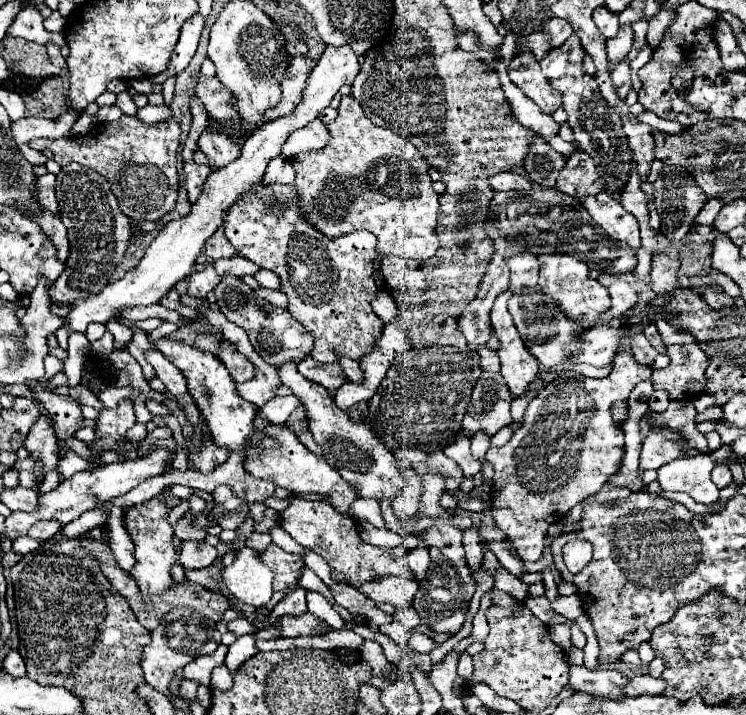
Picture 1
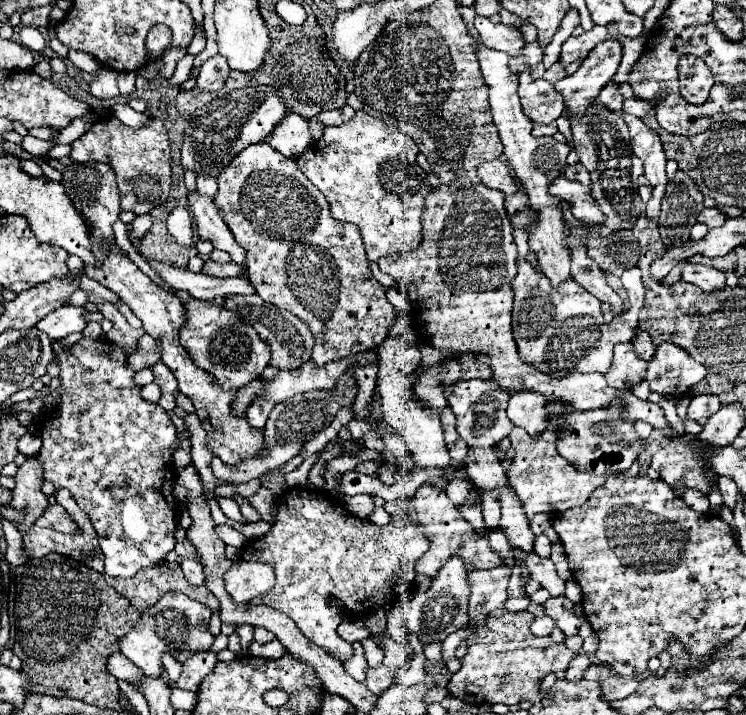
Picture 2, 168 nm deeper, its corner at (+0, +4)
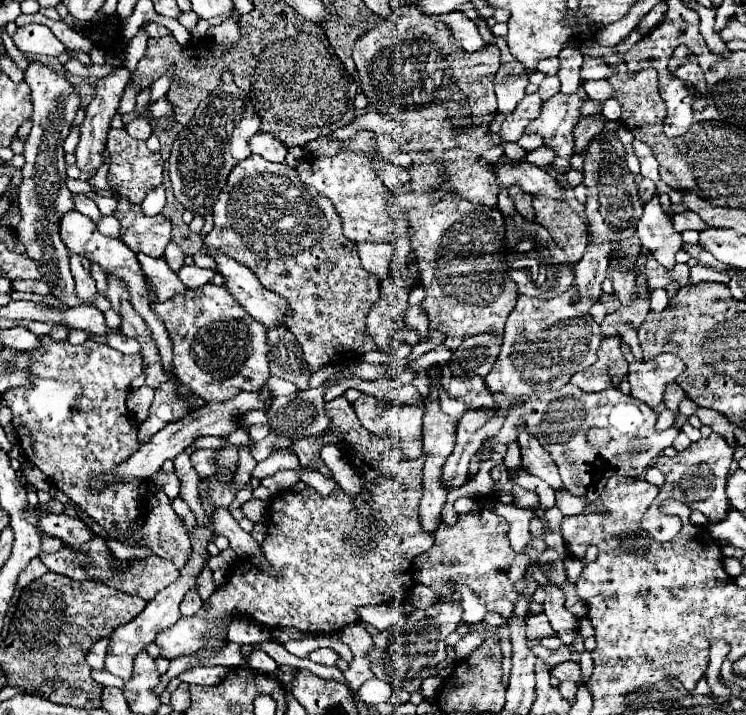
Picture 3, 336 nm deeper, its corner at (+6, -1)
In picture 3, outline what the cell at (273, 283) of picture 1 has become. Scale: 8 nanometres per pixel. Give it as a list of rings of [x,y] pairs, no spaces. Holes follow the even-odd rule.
[[[183,265],[183,267],[177,271],[177,277],[181,279],[181,283],[183,283],[185,287],[197,289],[197,285],[203,287],[205,283],[209,283],[209,281],[215,277],[215,271],[211,271],[211,269],[199,269],[199,267],[195,267],[195,265],[191,265],[191,267]]]

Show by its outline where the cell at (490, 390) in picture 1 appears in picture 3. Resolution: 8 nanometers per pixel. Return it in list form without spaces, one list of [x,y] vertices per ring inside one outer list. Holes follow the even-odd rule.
[[[425,369],[417,371],[417,373],[415,373],[415,379],[413,379],[411,383],[415,385],[415,389],[417,389],[423,397],[429,395],[429,381],[427,381],[427,371],[425,371]]]

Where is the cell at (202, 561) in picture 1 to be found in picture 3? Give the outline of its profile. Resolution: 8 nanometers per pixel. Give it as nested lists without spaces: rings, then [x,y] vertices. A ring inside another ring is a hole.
[[[191,589],[191,591],[185,595],[185,599],[181,601],[179,611],[181,611],[181,615],[183,615],[183,617],[191,617],[191,615],[195,615],[195,613],[201,609],[201,605],[203,605],[203,601],[199,599],[197,591],[195,591],[195,589]]]

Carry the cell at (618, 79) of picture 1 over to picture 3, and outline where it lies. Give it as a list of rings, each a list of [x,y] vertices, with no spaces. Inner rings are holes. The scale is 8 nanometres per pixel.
[[[581,117],[581,121],[573,127],[573,145],[577,155],[585,153],[585,145],[589,145],[589,141],[593,141],[593,137],[597,137],[603,131],[603,121],[605,117]]]

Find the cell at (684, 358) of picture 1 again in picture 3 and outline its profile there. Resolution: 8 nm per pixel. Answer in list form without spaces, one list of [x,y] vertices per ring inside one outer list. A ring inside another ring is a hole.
[[[663,353],[651,361],[635,361],[629,365],[629,385],[631,395],[637,401],[645,401],[651,409],[655,409],[663,401],[663,389],[667,383],[675,381],[677,375],[685,371],[685,365],[679,357],[671,353]]]

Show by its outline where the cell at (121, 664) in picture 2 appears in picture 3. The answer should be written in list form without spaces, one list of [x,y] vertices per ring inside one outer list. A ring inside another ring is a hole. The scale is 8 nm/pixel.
[[[109,637],[91,645],[91,649],[87,653],[87,663],[93,669],[103,669],[103,661],[105,661],[105,655],[107,655],[107,645],[109,645]]]

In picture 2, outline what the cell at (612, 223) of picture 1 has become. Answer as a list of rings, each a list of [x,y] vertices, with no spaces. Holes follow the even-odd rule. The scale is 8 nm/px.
[[[557,178],[549,192],[561,200],[567,200],[573,206],[573,216],[577,220],[583,222],[593,222],[593,224],[603,224],[605,216],[599,208],[599,204],[595,204],[595,198],[591,196],[591,188],[583,186],[579,182],[571,182],[567,178]]]

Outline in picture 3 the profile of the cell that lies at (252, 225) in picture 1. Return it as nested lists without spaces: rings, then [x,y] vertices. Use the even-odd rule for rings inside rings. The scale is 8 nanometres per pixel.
[[[251,155],[243,159],[231,173],[213,205],[213,231],[203,239],[201,253],[221,251],[255,273],[261,285],[287,299],[293,315],[287,327],[303,347],[309,371],[315,373],[323,365],[351,365],[369,351],[377,351],[373,337],[367,333],[367,313],[379,299],[379,281],[363,269],[357,245],[341,231],[341,217],[327,197],[321,197],[311,185],[305,185],[297,171],[285,163],[269,163]]]

